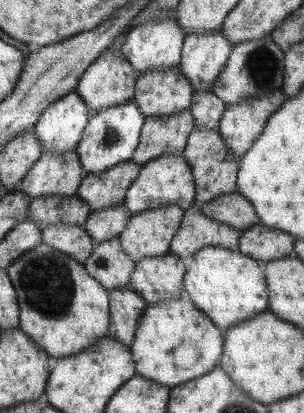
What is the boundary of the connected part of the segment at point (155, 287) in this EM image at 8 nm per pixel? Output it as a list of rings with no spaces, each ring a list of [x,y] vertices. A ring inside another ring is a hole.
[[[170,251],[162,256],[142,258],[135,263],[129,284],[148,304],[180,298],[185,296],[183,275],[186,266],[186,260]]]

